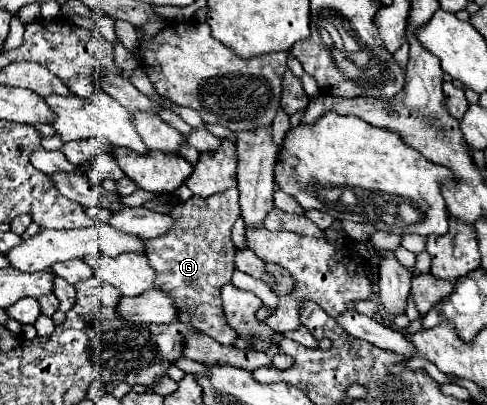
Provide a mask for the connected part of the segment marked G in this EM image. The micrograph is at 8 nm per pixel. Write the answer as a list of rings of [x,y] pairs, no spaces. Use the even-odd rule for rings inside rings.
[[[233,187],[207,199],[193,195],[189,201],[179,203],[171,215],[177,219],[175,231],[169,231],[159,239],[145,241],[147,259],[157,271],[155,287],[167,291],[179,303],[179,321],[195,325],[195,329],[213,337],[217,343],[231,345],[237,335],[225,321],[219,293],[221,287],[231,281],[235,271],[235,245],[231,241],[231,227],[241,215],[239,189]],[[203,223],[217,229],[203,229]]]

